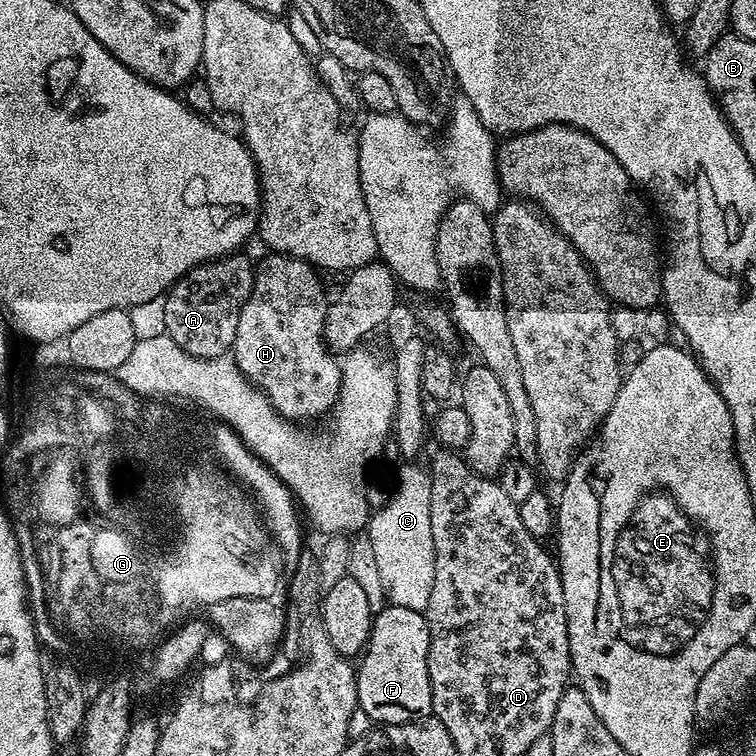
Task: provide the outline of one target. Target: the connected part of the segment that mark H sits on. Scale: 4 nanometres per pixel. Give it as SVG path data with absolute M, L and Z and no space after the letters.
M282 252L268 254L261 264L255 265L255 270L254 286L250 290L250 298L246 298L242 306L242 314L238 314L238 334L232 343L236 365L243 376L268 397L272 407L285 420L301 422L327 417L340 393L341 361L324 343L323 328L330 300L324 297L321 273L308 261L299 260L297 256L285 256Z

